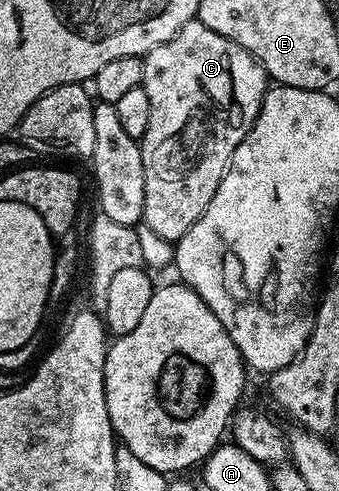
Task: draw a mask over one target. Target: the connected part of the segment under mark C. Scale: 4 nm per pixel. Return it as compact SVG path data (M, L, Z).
M196 18L185 26L181 26L181 30L177 30L177 34L173 38L169 38L169 42L161 42L143 57L141 87L145 90L145 94L149 94L149 130L145 130L141 141L141 158L145 162L145 204L142 223L147 224L149 230L153 230L153 234L161 234L161 238L178 242L191 229L193 222L197 222L197 218L201 218L201 214L205 214L205 206L209 206L209 202L213 202L213 194L217 194L217 186L221 186L223 176L227 173L237 146L241 146L241 142L249 134L249 130L261 110L263 95L267 93L269 87L269 77L266 70L259 65L258 60L241 46L237 46L237 42L217 34L217 30L209 30L209 26L205 26Z

